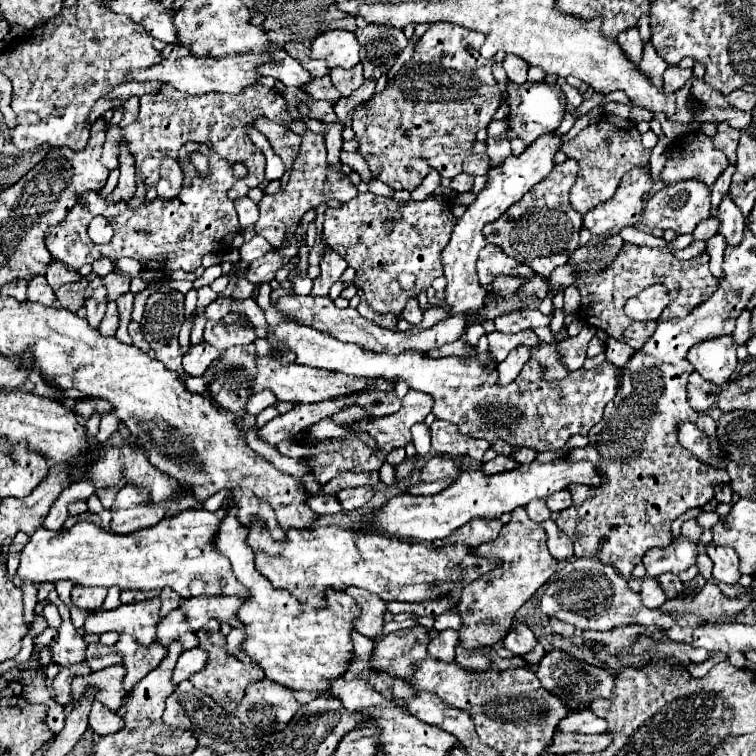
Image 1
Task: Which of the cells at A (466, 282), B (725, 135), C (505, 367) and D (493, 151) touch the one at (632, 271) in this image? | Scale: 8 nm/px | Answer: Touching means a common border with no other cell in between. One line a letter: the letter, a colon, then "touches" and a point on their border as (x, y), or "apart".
A: apart
B: apart
C: apart
D: apart

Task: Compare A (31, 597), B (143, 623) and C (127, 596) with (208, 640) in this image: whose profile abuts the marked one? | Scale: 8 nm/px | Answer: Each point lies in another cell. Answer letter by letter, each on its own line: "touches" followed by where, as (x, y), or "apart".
A: apart
B: apart
C: apart

